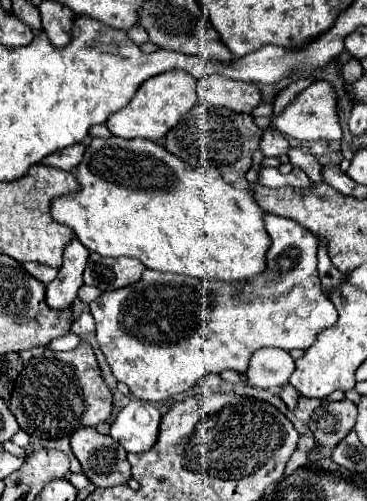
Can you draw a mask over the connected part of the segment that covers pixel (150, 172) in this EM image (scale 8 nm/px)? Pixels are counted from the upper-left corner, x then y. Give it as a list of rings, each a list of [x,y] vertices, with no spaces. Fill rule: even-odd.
[[[95,137],[91,141],[91,145],[85,151],[85,159],[79,163],[79,167],[75,169],[75,177],[81,183],[81,191],[73,193],[73,195],[65,195],[53,201],[51,205],[51,215],[61,223],[67,225],[75,231],[77,239],[89,249],[95,251],[99,255],[105,257],[133,257],[139,259],[147,269],[155,269],[155,271],[169,271],[169,273],[177,273],[177,275],[187,275],[187,277],[195,277],[195,279],[219,279],[219,281],[227,281],[227,283],[237,283],[237,281],[249,281],[255,279],[255,275],[261,275],[267,261],[267,247],[269,247],[269,235],[265,231],[263,225],[263,211],[259,209],[259,205],[255,203],[251,191],[241,191],[235,189],[233,185],[225,183],[221,179],[221,173],[215,167],[191,167],[185,161],[181,161],[179,157],[171,155],[167,149],[163,149],[159,143],[149,141],[149,139],[119,139],[119,137],[109,137],[109,139],[99,139]]]

